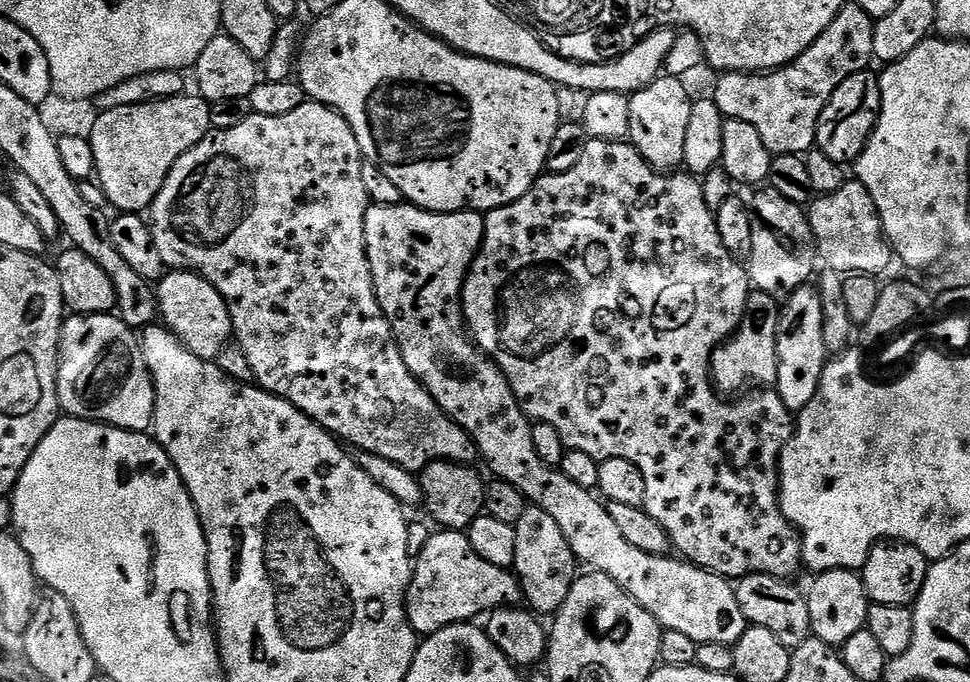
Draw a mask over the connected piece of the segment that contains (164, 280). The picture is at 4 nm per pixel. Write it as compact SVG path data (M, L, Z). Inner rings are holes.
M169 271L155 285L154 297L163 327L177 336L180 344L190 350L190 354L203 360L215 361L217 354L229 347L233 339L230 310L222 294L218 294L218 290L210 286L210 282L206 282L195 272Z

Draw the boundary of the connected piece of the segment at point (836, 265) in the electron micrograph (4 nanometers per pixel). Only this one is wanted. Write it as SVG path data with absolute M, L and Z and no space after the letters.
M845 182L830 194L817 195L806 215L819 259L821 256L825 260L823 263L835 272L879 277L880 272L887 270L888 263L893 263L894 253L884 239L880 215L876 213L874 198L866 186L858 182Z

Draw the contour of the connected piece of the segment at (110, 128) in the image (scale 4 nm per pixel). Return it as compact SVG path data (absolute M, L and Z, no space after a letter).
M181 94L166 97L164 100L146 101L144 104L118 106L116 109L101 111L93 123L91 136L87 139L88 145L94 152L94 176L100 189L104 192L104 199L116 207L117 213L143 213L151 209L154 198L162 190L174 162L186 150L190 150L203 136L210 131L209 101L199 95Z

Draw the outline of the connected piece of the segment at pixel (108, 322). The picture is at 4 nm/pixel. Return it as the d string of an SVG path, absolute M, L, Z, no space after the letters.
M103 312L93 316L72 314L60 328L60 348L56 357L56 393L60 412L74 420L92 420L127 432L147 433L154 418L154 390L148 369L138 359L138 344L133 329L115 314Z

